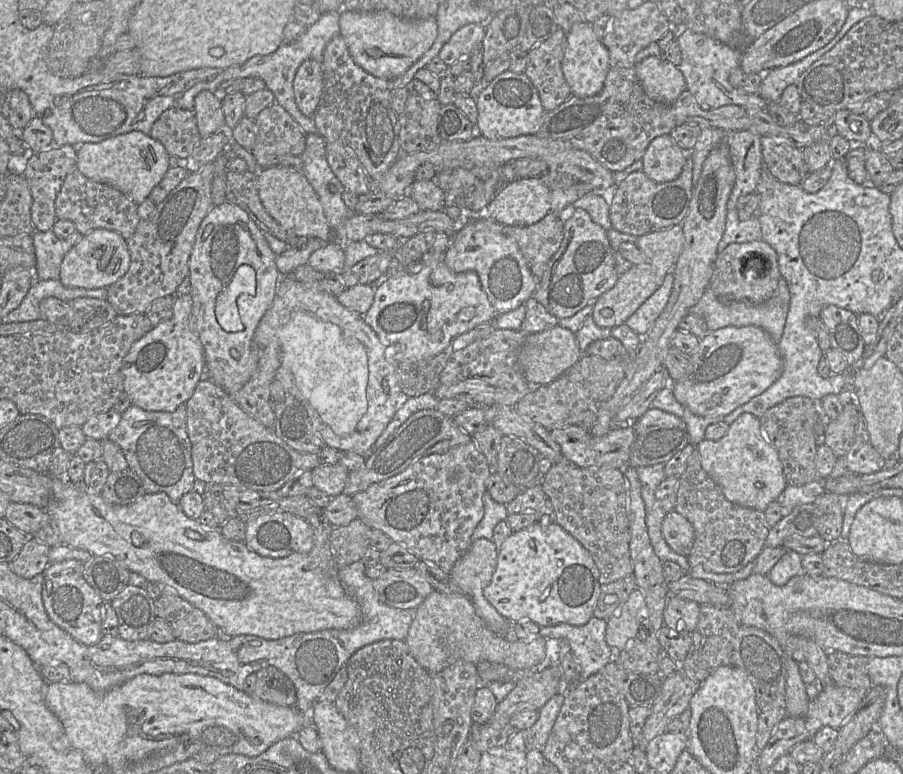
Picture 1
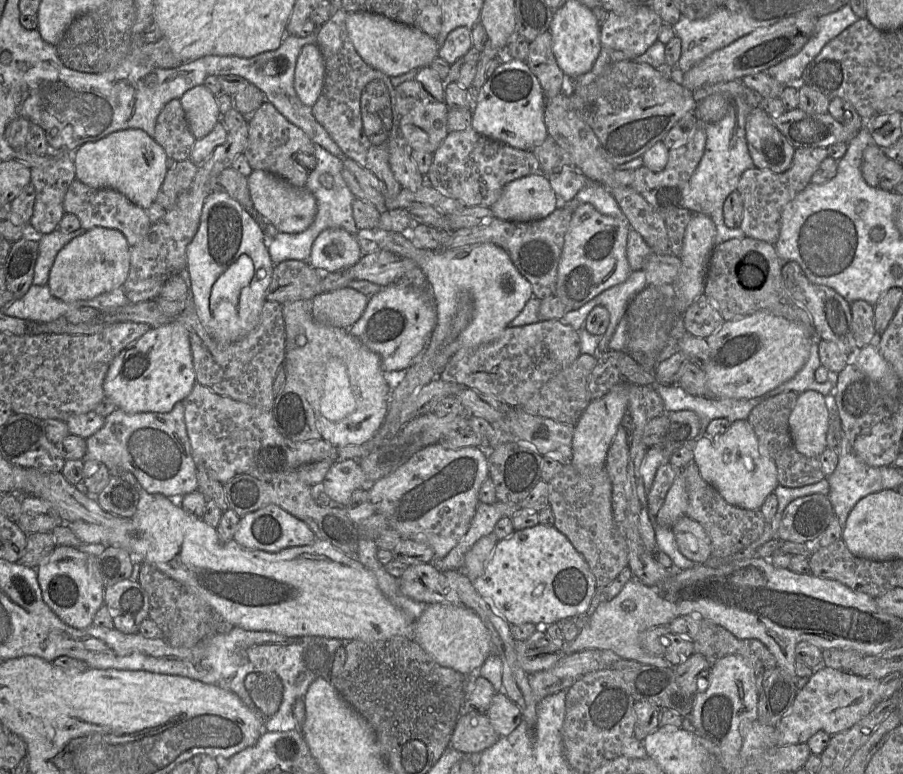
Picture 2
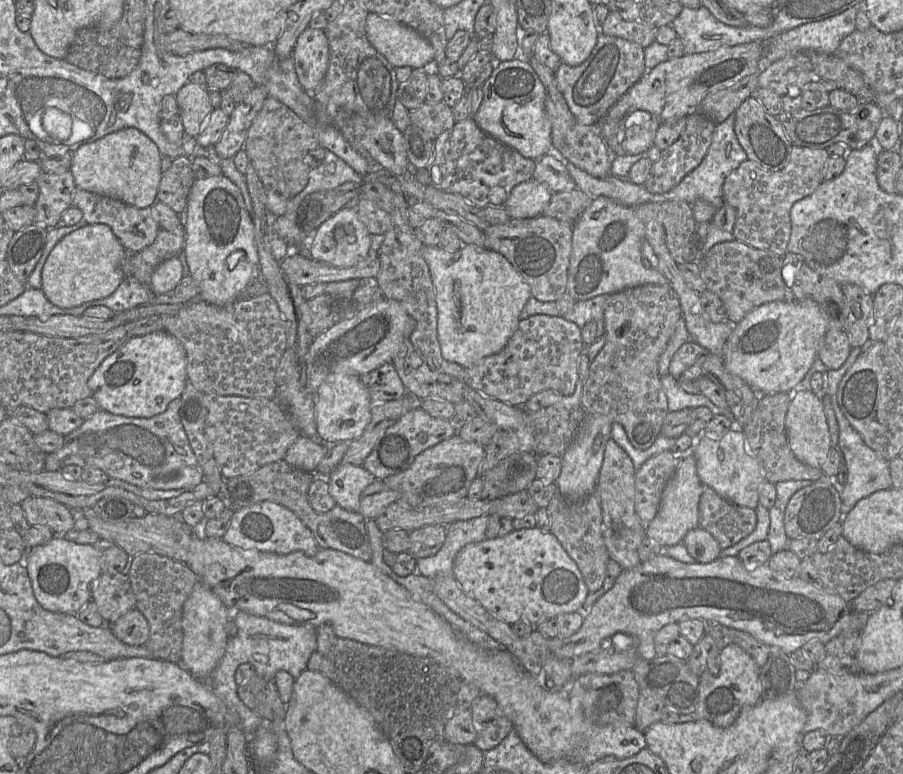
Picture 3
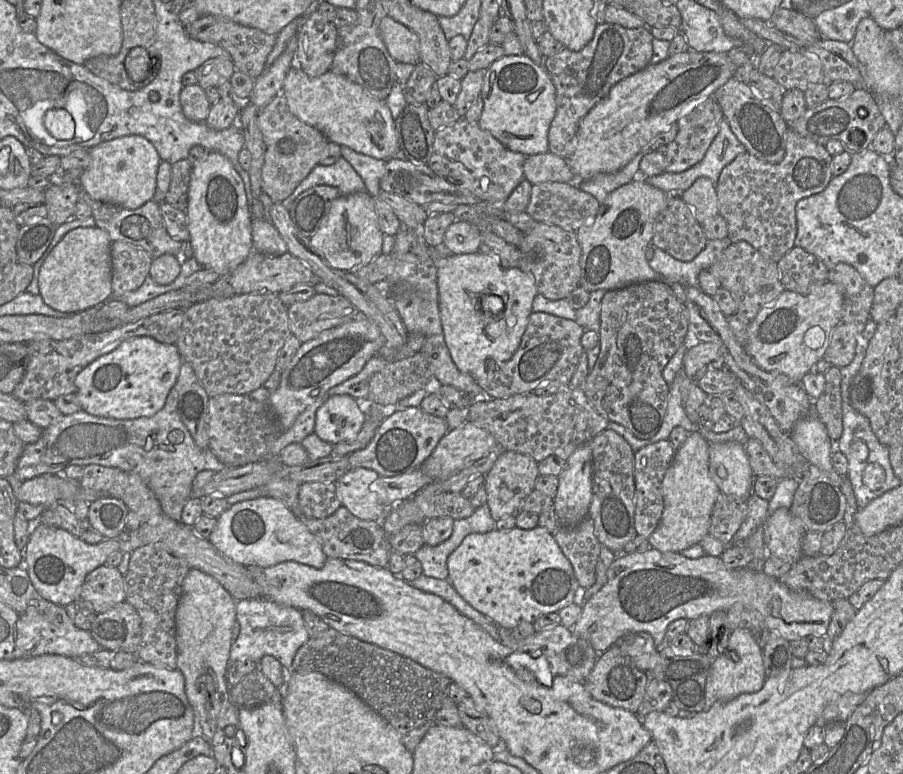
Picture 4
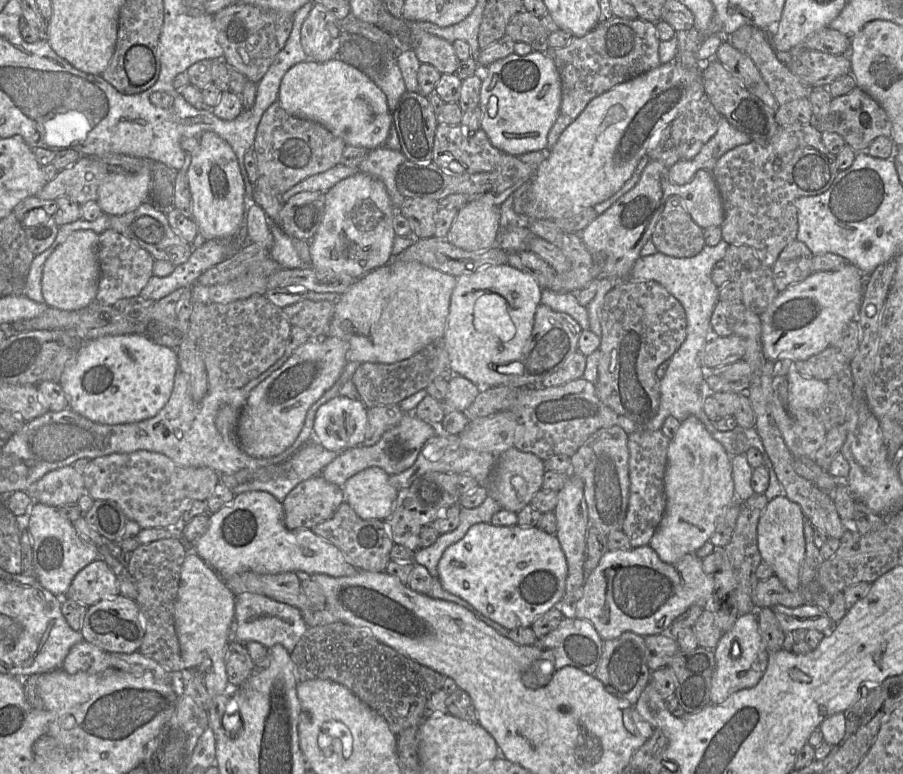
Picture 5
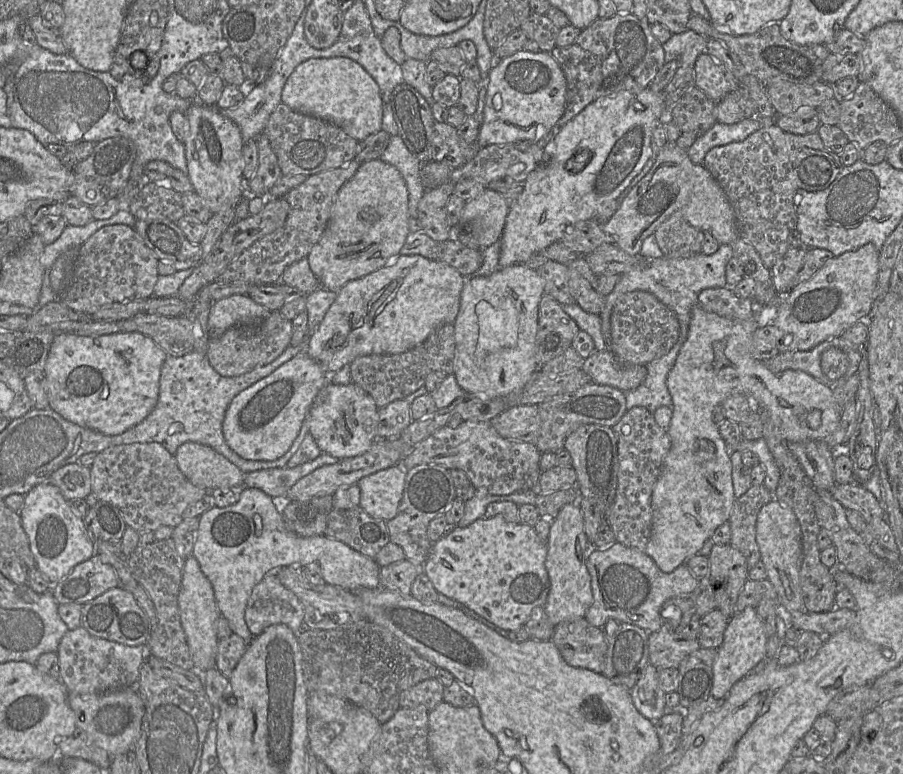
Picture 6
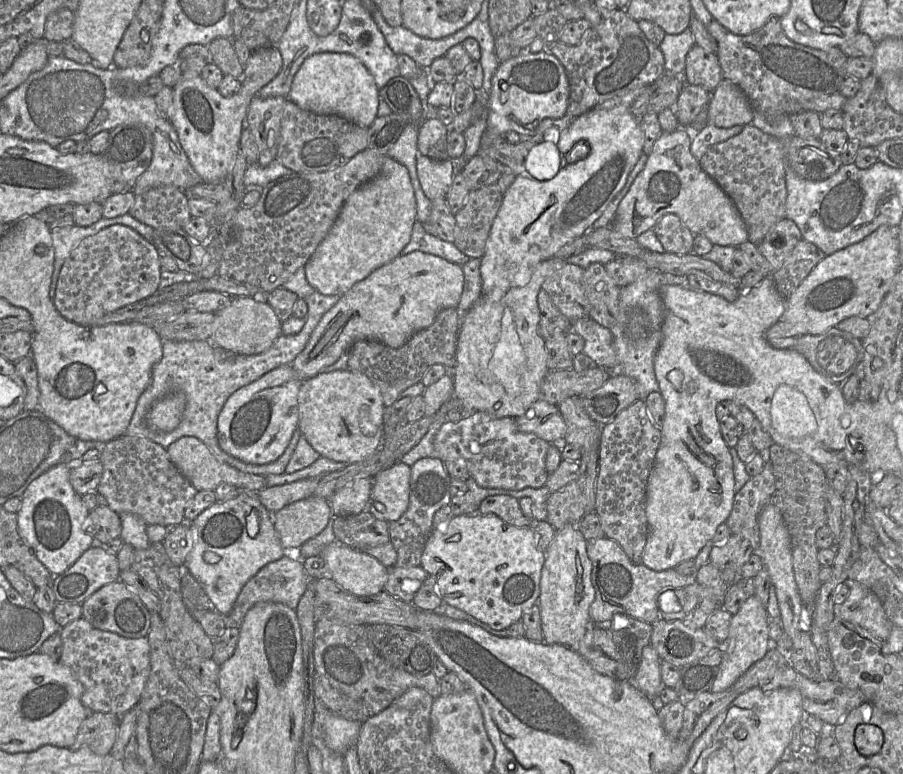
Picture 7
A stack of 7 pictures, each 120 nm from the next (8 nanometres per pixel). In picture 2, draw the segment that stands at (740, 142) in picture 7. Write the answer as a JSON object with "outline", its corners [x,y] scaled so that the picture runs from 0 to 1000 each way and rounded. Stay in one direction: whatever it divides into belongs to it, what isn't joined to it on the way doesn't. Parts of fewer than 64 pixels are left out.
{"outline":[[[916,191],[880,193],[876,214],[867,224],[857,224],[850,218],[837,216],[824,221],[815,247],[823,261],[819,296],[825,305],[857,317],[864,304],[865,276],[868,266],[898,236],[900,225],[917,202]]]}

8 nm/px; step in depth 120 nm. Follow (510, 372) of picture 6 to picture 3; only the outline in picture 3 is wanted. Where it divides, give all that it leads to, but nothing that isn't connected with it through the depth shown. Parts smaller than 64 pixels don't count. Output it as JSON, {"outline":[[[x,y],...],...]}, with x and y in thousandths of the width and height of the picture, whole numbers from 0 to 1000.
{"outline":[[[514,315],[506,324],[496,326],[488,318],[468,317],[467,331],[481,368],[484,433],[491,463],[519,475],[534,463],[554,455],[573,426],[576,404],[589,382],[586,367],[558,331],[537,319]]]}

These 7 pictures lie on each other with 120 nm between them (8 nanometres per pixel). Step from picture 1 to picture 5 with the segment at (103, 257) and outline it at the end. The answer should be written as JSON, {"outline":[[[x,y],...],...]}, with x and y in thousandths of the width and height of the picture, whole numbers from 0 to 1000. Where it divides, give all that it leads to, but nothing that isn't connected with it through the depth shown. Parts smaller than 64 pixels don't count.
{"outline":[[[86,297],[63,318],[49,340],[45,373],[53,397],[85,402],[105,390],[111,360],[109,333],[110,302],[102,297]]]}

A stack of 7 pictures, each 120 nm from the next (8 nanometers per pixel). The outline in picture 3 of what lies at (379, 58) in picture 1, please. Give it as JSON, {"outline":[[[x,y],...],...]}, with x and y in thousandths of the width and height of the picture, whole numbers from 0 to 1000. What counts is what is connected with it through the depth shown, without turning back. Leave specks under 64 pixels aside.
{"outline":[[[409,17],[405,23],[405,48],[437,88],[477,89],[480,84],[480,59],[466,44],[444,28]]]}

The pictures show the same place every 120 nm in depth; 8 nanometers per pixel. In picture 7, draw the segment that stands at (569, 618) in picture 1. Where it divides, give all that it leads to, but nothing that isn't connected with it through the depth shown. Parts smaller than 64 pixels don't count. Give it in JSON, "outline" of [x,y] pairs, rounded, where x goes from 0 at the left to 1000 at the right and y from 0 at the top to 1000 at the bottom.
{"outline":[[[526,663],[503,667],[489,681],[480,683],[467,714],[465,731],[482,749],[491,779],[554,815],[577,802],[580,791],[595,780],[604,714],[594,704],[589,680],[571,681],[548,664]]]}

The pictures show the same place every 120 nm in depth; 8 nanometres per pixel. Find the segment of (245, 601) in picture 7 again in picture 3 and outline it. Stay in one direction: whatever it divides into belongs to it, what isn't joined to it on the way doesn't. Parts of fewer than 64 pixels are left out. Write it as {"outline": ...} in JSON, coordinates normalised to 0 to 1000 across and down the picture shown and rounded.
{"outline":[[[264,789],[259,805],[264,817],[260,823],[254,824],[249,844],[228,880],[230,885],[259,919],[265,929],[265,938],[275,952],[291,934],[291,928],[275,915],[264,901],[264,885],[260,880],[260,868],[265,859],[276,857],[282,868],[303,879],[308,867],[317,867],[327,877],[340,864],[344,846],[351,841],[350,813],[344,806],[318,807],[293,797],[282,796],[270,789]]]}

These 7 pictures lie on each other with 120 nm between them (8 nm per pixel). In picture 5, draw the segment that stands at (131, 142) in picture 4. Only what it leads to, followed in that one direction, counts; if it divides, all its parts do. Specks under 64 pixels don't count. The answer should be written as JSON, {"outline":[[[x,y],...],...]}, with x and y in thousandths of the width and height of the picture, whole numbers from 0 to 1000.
{"outline":[[[167,221],[151,225],[121,224],[109,243],[107,262],[114,275],[137,278],[163,260],[167,248]]]}

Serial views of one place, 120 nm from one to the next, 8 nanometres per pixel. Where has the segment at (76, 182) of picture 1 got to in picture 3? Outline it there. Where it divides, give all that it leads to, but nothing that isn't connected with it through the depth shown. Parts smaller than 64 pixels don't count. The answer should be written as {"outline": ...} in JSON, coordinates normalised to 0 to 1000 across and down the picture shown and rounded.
{"outline":[[[83,243],[80,249],[80,266],[87,269],[96,289],[120,291],[141,324],[154,326],[171,314],[176,291],[169,282],[167,267],[154,270],[133,258]]]}

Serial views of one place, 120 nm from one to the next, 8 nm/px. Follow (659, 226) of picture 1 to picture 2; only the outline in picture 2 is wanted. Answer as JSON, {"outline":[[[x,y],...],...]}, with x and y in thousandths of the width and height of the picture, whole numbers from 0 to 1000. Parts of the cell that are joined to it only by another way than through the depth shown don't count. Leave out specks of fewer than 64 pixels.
{"outline":[[[775,159],[761,183],[741,194],[738,216],[731,222],[723,222],[710,214],[702,220],[699,242],[707,248],[735,283],[744,271],[755,267],[756,245],[775,211],[782,187],[782,172]]]}

